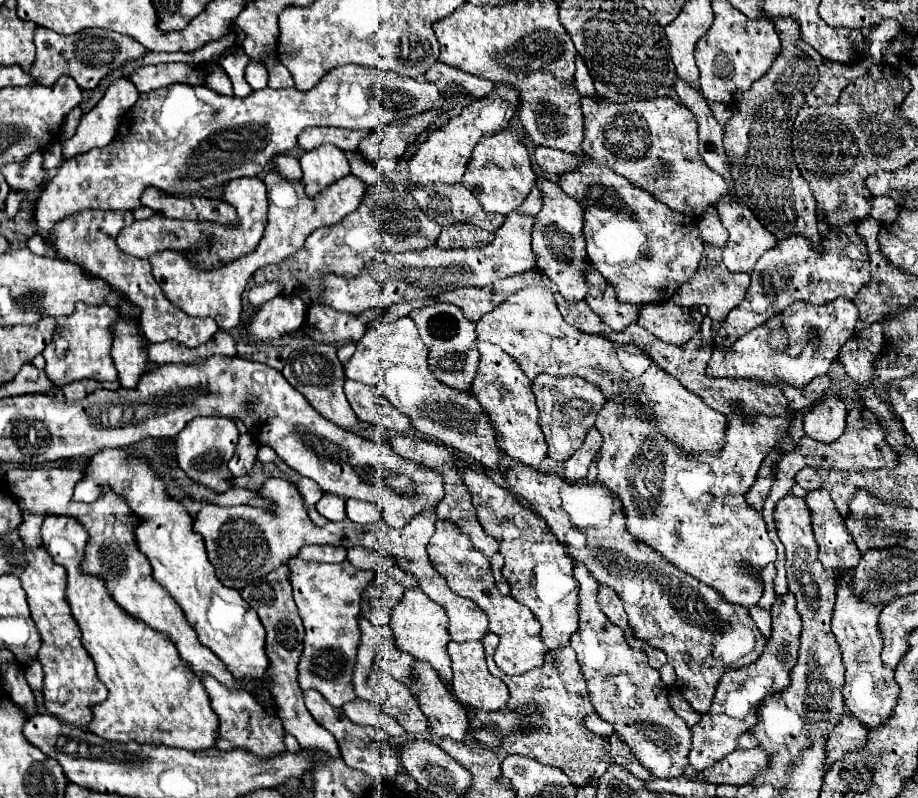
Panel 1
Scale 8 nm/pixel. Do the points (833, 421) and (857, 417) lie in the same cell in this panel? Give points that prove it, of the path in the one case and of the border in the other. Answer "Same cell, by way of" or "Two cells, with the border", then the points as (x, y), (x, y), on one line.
Two cells, with the border (806, 435), (824, 444), (835, 442), (844, 433), (847, 411)

